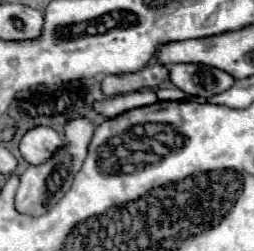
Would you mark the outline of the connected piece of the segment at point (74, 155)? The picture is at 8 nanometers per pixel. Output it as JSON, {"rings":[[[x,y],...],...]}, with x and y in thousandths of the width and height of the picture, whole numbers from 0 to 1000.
{"rings":[[[339,470],[268,486],[252,510],[252,550],[260,550],[252,590],[236,590],[236,606],[220,606],[189,645],[157,653],[157,661],[110,661],[94,677],[94,693],[79,701],[79,741],[63,757],[63,837],[79,853],[165,861],[252,781],[252,765],[268,765],[299,685],[323,669],[362,534],[370,534],[370,502]]]}

